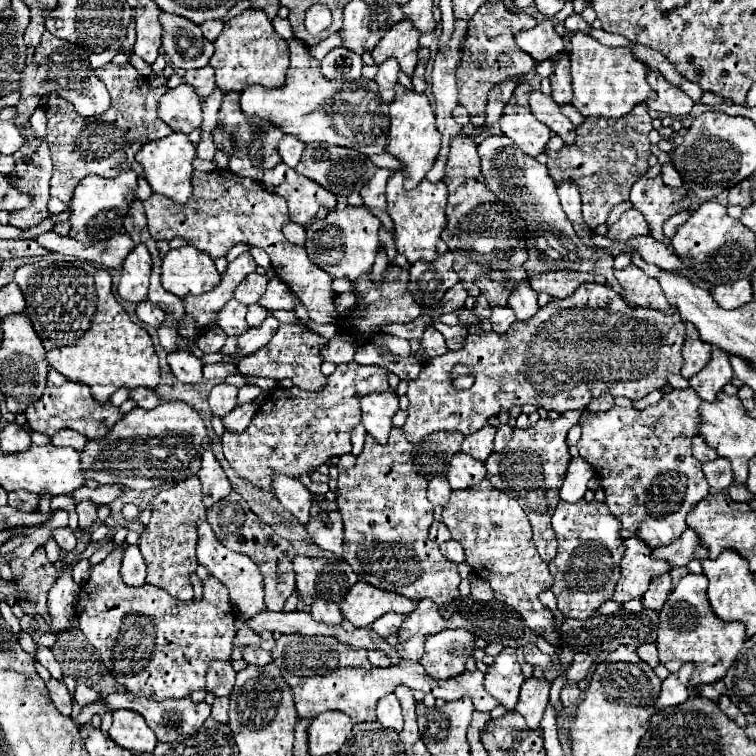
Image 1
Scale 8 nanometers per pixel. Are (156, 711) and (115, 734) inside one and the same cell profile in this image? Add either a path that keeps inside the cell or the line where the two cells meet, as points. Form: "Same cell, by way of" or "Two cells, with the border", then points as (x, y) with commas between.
Two cells, with the border (115, 711), (117, 709), (128, 709), (141, 714), (141, 717), (145, 718), (148, 726), (156, 733), (159, 741)

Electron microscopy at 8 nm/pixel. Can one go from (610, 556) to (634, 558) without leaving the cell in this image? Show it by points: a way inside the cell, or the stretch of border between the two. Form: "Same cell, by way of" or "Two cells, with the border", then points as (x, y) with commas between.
Two cells, with the border (611, 600), (612, 596), (614, 596), (615, 594), (616, 586), (619, 585), (620, 581), (621, 561), (623, 561), (623, 557), (625, 554), (624, 539)

